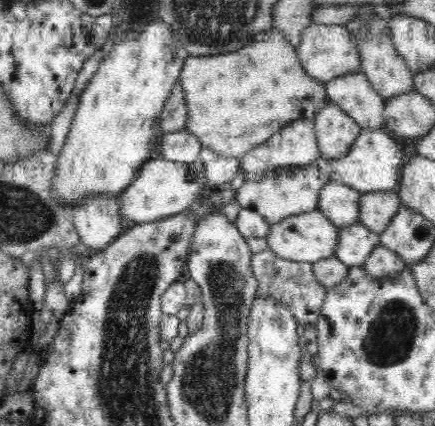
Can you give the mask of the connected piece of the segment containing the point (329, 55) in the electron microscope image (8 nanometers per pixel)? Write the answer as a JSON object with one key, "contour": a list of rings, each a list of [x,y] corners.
{"contour":[[[312,23],[308,25],[302,31],[296,54],[305,73],[323,84],[334,78],[362,71],[358,49],[354,46],[354,41],[351,41],[350,33],[344,24],[319,25]]]}

